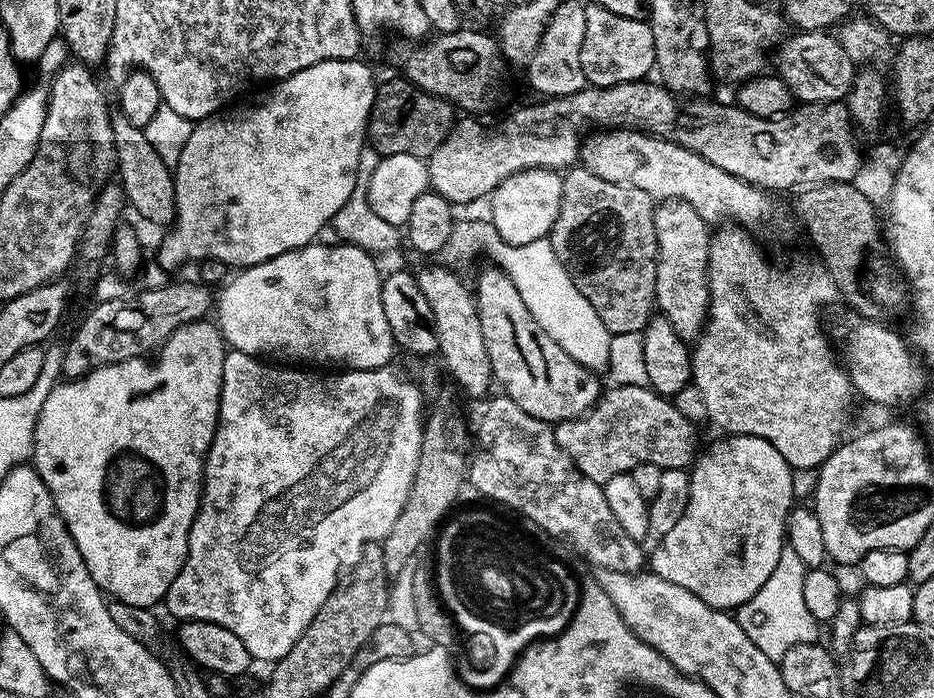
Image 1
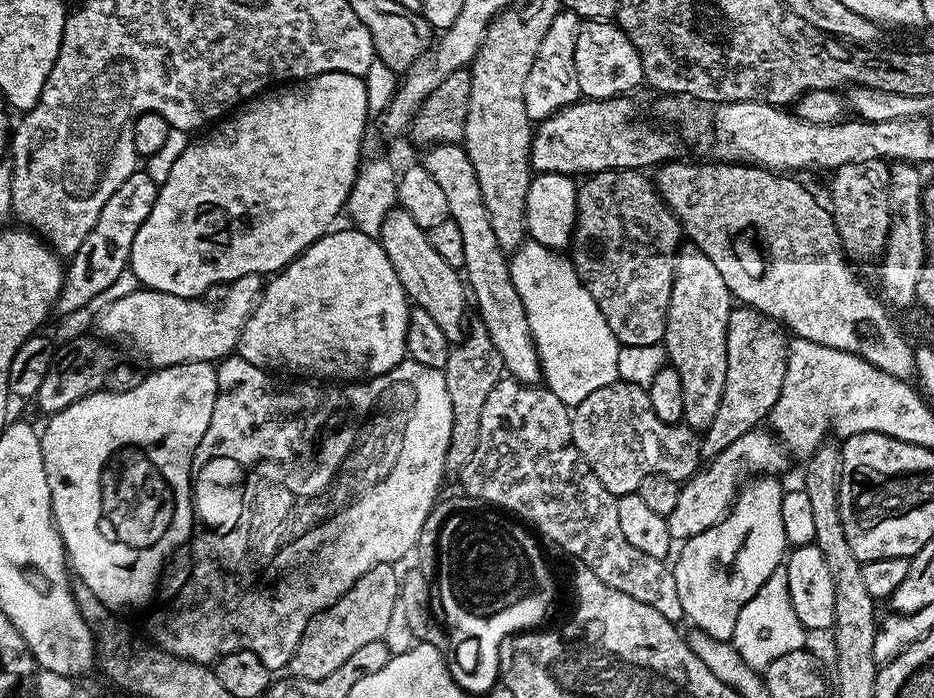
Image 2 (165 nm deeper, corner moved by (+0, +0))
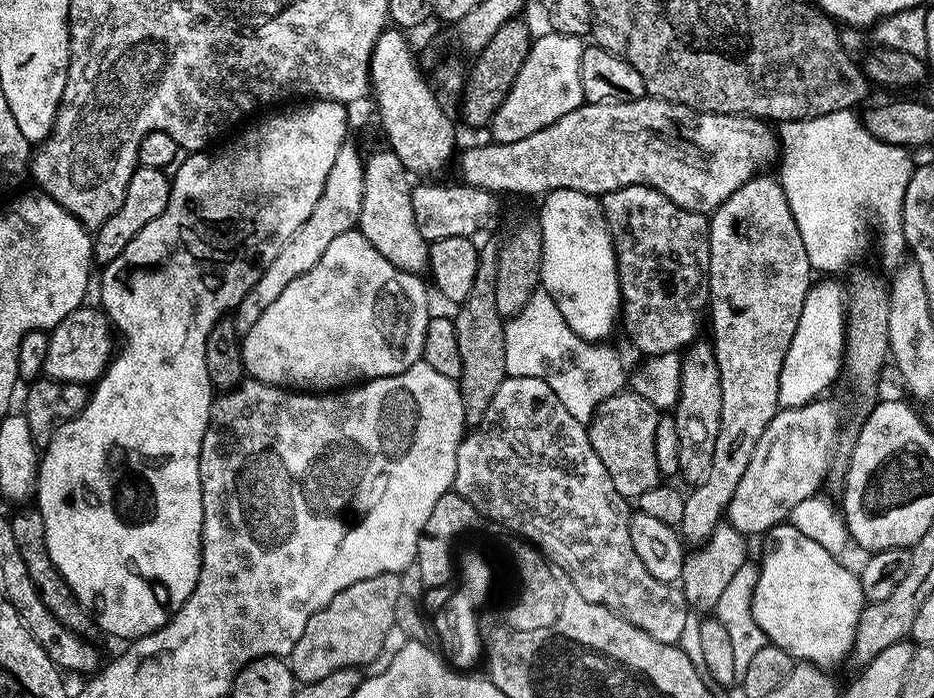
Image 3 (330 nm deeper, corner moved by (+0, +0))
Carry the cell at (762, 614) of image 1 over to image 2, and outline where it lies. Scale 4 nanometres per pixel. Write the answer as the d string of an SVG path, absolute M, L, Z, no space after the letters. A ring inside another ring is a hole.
M781 566L774 570L774 574L770 574L770 578L766 578L758 594L754 594L754 598L742 606L742 614L738 614L730 642L749 666L763 670L770 666L770 662L774 662L774 658L782 658L782 654L804 648L804 635L805 626L798 618L790 598L787 567Z

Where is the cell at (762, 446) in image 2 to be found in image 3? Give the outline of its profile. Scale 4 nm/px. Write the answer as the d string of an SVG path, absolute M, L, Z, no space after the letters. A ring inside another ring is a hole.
M828 399L809 400L797 408L780 408L770 426L762 430L762 438L758 438L758 446L754 446L754 455L750 457L750 466L746 466L746 474L742 474L742 482L738 482L738 490L734 490L734 498L730 498L726 513L727 523L744 536L753 538L759 532L760 535L767 534L791 517L798 502L821 491L820 483L823 485L827 481L828 470L837 455L836 439L840 436L840 412L835 402Z

